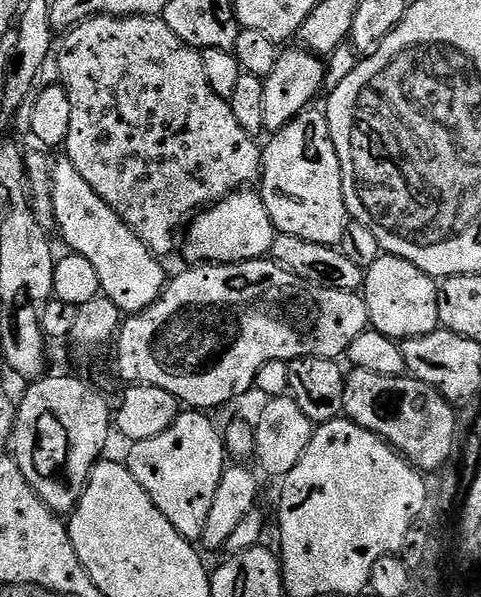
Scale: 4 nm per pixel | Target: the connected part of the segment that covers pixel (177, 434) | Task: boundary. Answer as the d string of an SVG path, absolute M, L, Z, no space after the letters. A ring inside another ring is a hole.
M197 408L179 413L178 418L160 436L140 440L129 447L124 465L136 476L140 488L148 492L152 504L164 512L164 520L189 542L197 543L204 532L204 523L212 509L216 488L228 465L223 435L214 427L209 413Z

